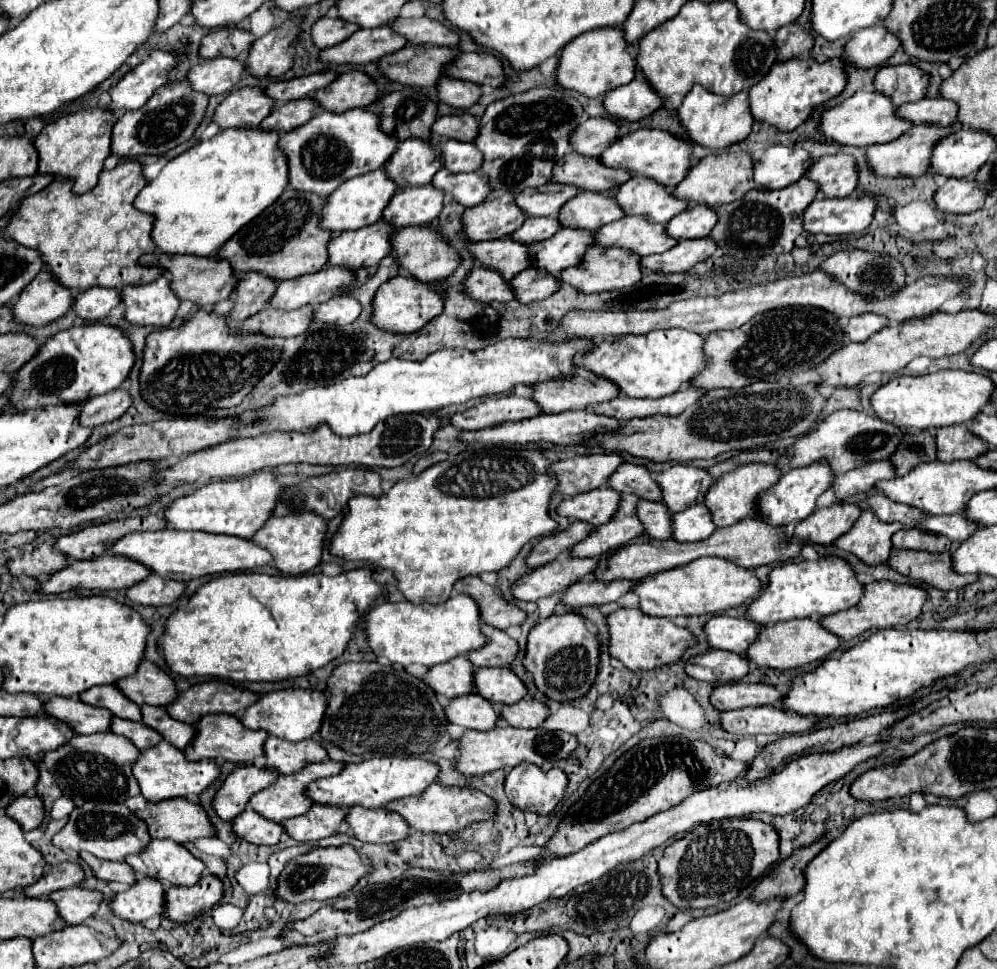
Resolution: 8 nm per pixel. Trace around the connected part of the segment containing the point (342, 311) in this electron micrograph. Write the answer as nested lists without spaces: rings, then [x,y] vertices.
[[[333,296],[315,310],[315,320],[331,324],[351,324],[361,314],[361,302],[351,296]]]

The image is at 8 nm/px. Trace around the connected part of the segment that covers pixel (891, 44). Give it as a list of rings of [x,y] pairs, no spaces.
[[[869,26],[853,34],[845,50],[845,60],[861,68],[879,66],[887,62],[899,46],[901,40],[897,34],[889,32],[883,26]]]

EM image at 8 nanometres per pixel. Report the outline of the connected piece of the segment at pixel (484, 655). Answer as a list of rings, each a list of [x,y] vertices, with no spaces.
[[[481,624],[481,632],[487,638],[485,648],[469,652],[471,664],[489,664],[489,666],[509,666],[517,654],[517,642],[509,638],[503,630],[497,630],[489,624]]]

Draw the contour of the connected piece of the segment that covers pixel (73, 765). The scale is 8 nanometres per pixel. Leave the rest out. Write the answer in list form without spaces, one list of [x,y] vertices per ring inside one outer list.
[[[97,732],[91,736],[73,736],[67,744],[57,750],[43,754],[43,764],[53,776],[55,784],[65,796],[69,796],[77,806],[85,802],[125,802],[139,796],[137,780],[131,774],[133,760],[139,756],[137,748],[129,744],[123,736],[113,736],[113,732]]]

